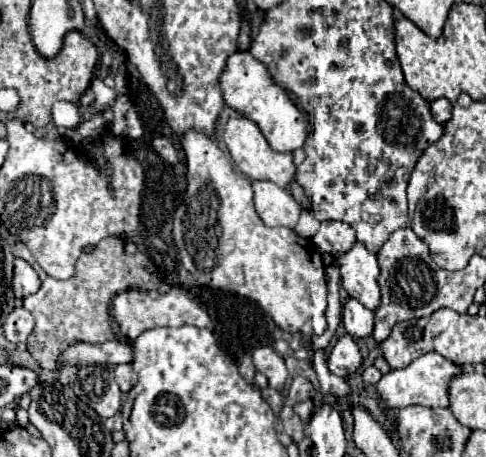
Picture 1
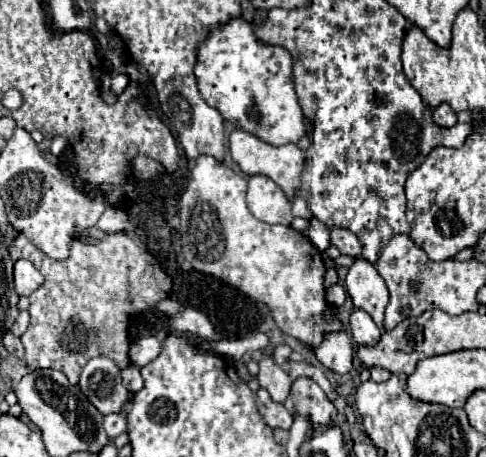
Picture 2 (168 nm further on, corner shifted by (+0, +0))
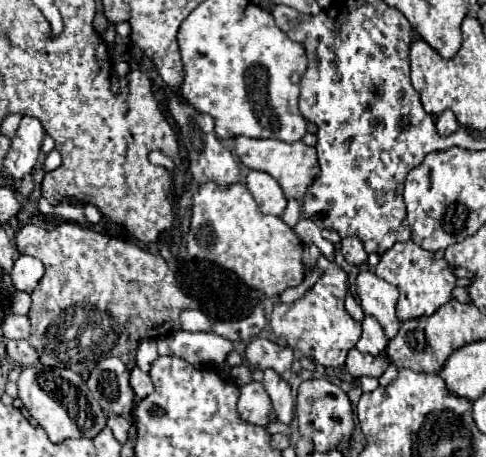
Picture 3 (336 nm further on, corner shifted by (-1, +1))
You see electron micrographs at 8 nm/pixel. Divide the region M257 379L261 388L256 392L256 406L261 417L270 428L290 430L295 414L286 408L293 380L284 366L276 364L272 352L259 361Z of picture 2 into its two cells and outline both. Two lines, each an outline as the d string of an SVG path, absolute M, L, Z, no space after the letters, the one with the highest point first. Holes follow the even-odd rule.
M272 352L259 361L257 379L260 387L270 393L273 401L288 403L293 380L288 376L284 366L276 364Z
M260 388L256 392L256 406L261 417L270 428L290 430L293 425L295 414L292 409L286 409L287 403L277 403L270 397L266 389Z

